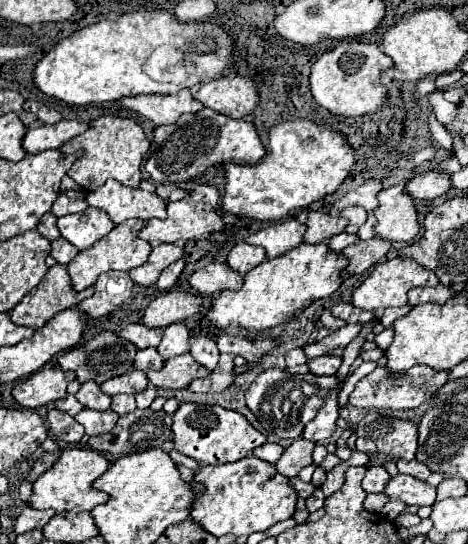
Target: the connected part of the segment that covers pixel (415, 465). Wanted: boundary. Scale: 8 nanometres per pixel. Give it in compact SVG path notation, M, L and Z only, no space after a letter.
M397 460L397 470L401 474L409 474L409 476L419 478L419 480L427 480L427 476L431 474L429 468L425 464L417 462L417 460L409 460L409 462L407 460Z

